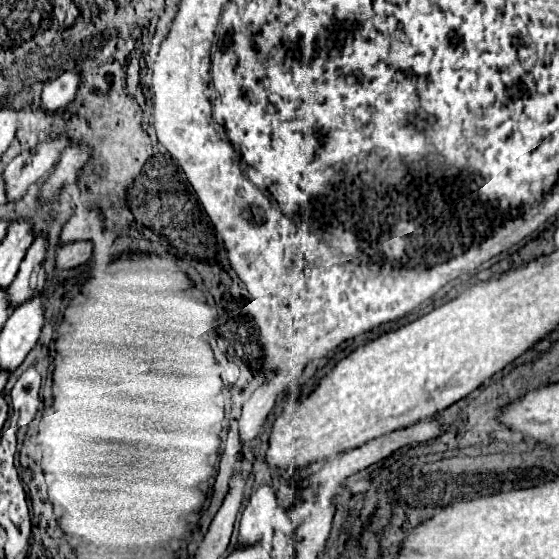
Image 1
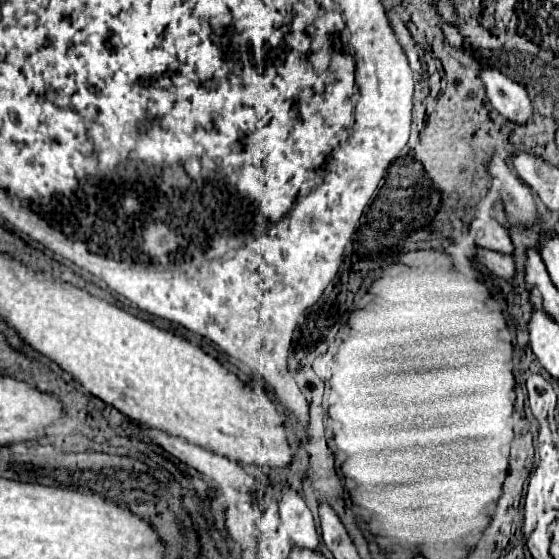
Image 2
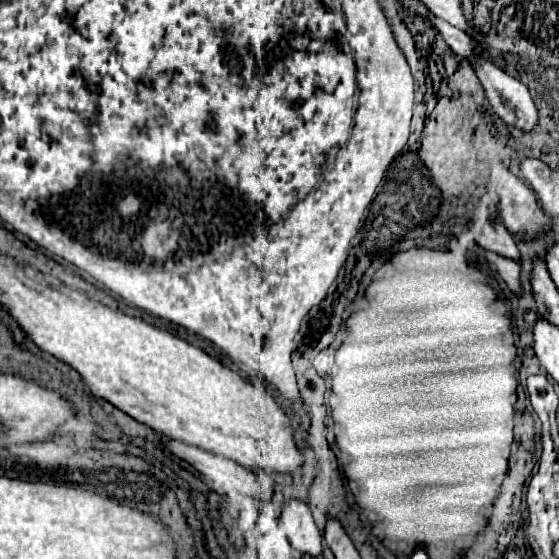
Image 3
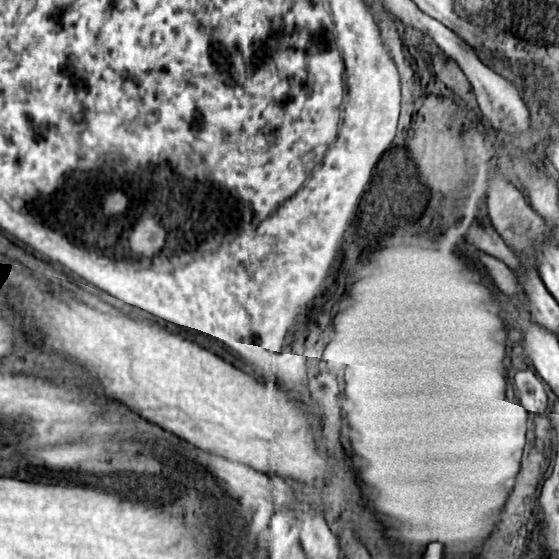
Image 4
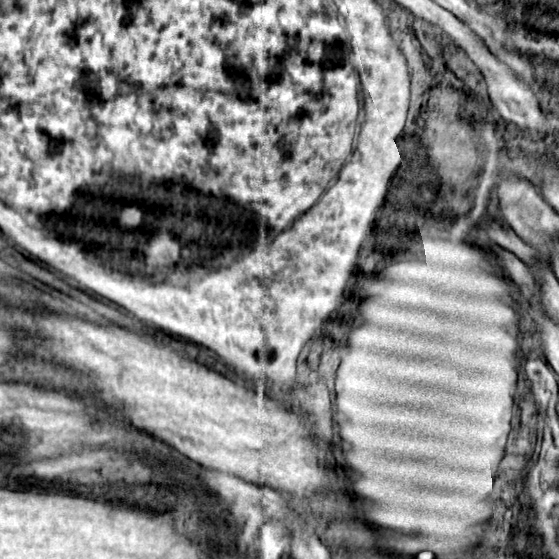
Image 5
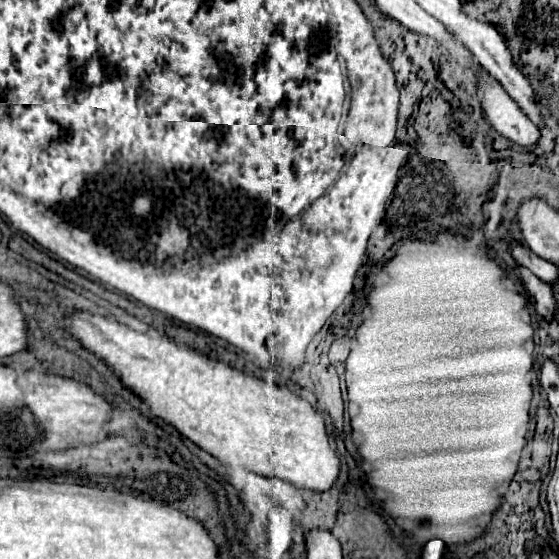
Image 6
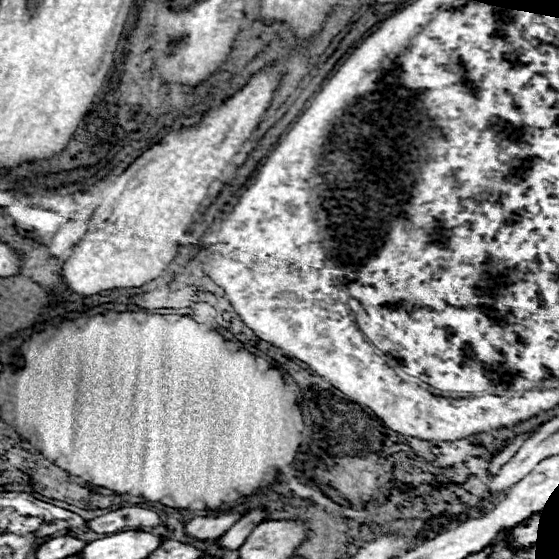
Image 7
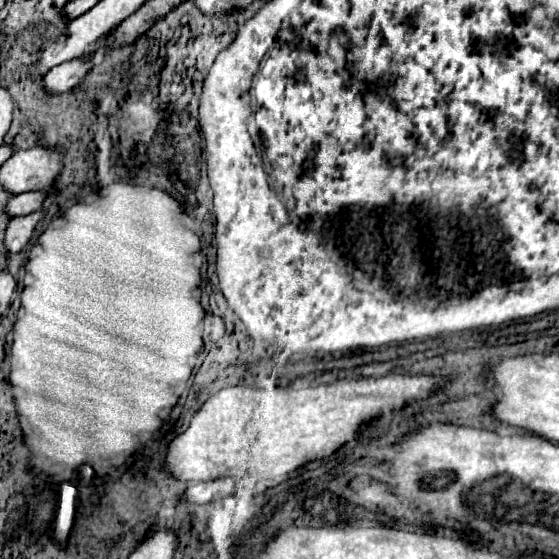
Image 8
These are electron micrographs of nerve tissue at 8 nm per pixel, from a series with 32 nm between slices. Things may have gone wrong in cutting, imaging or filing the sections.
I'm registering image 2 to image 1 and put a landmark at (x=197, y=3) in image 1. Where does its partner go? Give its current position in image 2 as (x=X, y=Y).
(x=368, y=7)

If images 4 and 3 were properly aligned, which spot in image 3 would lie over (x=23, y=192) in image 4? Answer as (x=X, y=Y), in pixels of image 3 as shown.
(x=36, y=194)

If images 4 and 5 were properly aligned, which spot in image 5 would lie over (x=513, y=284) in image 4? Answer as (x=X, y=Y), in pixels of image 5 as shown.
(x=524, y=274)

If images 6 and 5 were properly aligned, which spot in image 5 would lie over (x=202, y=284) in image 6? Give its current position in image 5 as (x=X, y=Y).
(x=192, y=294)

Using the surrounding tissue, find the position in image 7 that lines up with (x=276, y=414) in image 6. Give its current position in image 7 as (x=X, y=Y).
(x=153, y=238)

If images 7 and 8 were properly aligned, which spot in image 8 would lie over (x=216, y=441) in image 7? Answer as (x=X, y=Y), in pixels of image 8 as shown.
(x=106, y=261)

